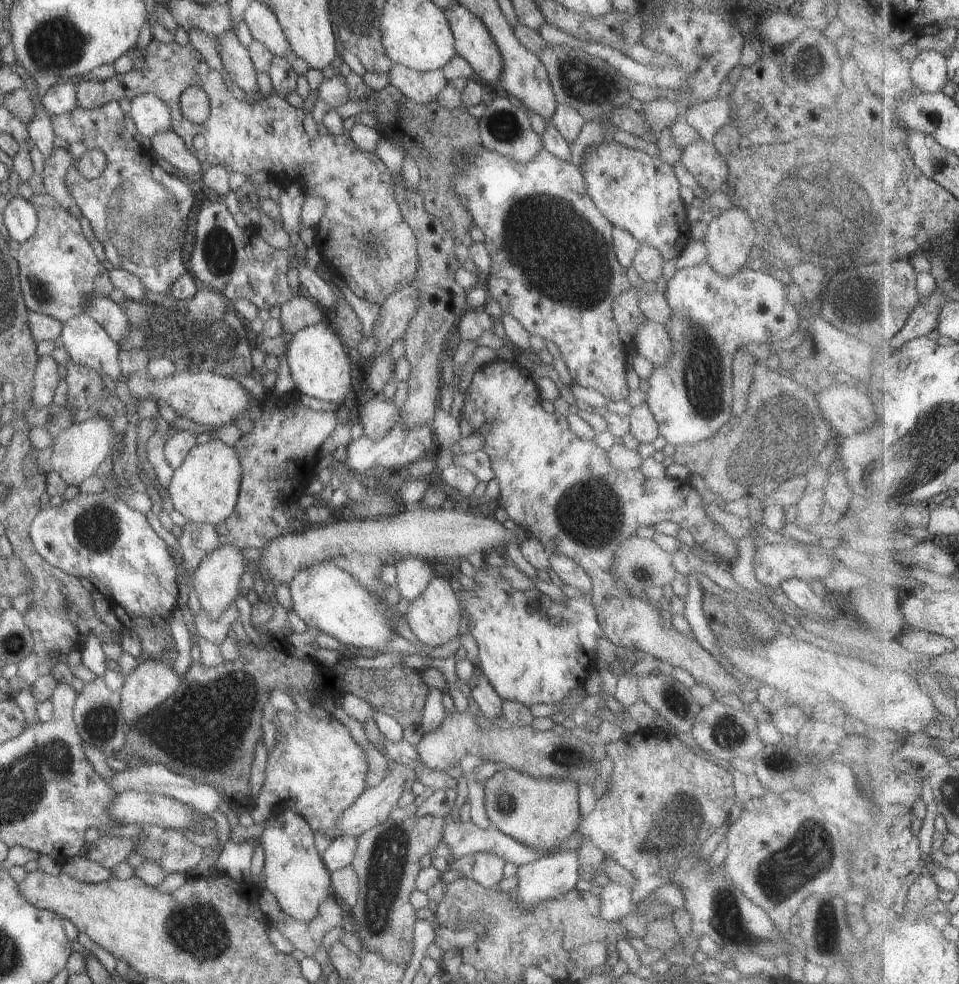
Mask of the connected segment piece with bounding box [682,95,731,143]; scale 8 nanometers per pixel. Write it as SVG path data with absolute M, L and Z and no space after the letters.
M715 96L713 99L697 103L694 108L686 108L682 121L692 126L705 142L711 142L720 126L730 122L731 97Z

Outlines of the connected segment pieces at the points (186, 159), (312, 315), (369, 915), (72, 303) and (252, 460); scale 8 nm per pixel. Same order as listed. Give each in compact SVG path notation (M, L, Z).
M173 131L155 133L149 138L149 152L159 154L177 171L187 174L201 174L198 160L185 148L184 142Z
M301 292L280 306L278 319L283 333L292 335L303 327L321 322L323 309L320 312L310 299L309 296Z
M387 817L381 824L362 832L356 840L356 849L349 866L358 878L358 897L354 905L348 908L353 922L353 934L359 940L362 951L375 953L385 962L406 966L412 955L412 924L415 922L415 910L409 902L414 888L417 872L422 869L419 858L428 854L439 844L443 817L408 817L405 820L392 820Z
M47 193L33 195L27 201L35 211L36 227L34 233L26 241L17 245L17 252L13 252L18 270L21 296L28 311L50 316L62 324L69 318L83 313L86 301L91 297L108 298L113 285L110 283L108 271L95 257L89 242L83 237L77 218L69 214Z
M269 391L259 403L260 417L253 421L249 432L242 433L233 444L240 467L241 480L233 512L223 522L216 524L219 545L243 548L263 548L276 536L289 532L289 522L296 519L302 527L308 526L304 510L297 507L298 498L303 495L307 483L315 478L314 466L319 457L319 447L337 426L337 419L333 411L314 411L303 405L297 405L297 400L288 393L277 395Z

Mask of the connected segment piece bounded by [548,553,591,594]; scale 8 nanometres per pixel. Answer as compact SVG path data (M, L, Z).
M550 553L548 561L548 571L553 578L558 578L564 585L588 594L588 590L591 588L590 578L573 560L555 553Z

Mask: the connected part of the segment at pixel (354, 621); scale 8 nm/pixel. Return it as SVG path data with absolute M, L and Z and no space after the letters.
M323 561L299 569L287 586L291 609L307 627L317 629L347 646L371 648L377 654L385 652L385 646L393 637L393 628L384 617L383 605L350 574L328 561Z

